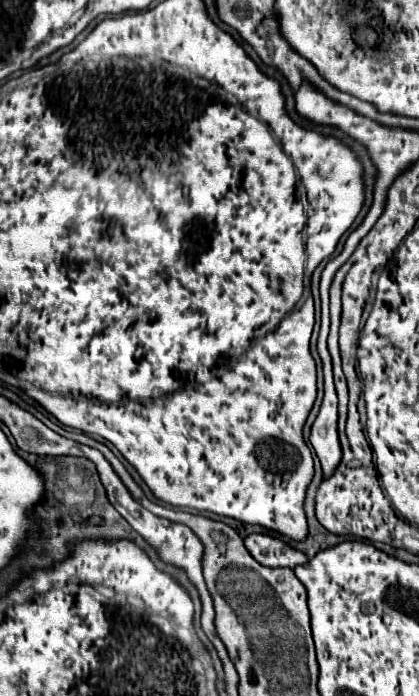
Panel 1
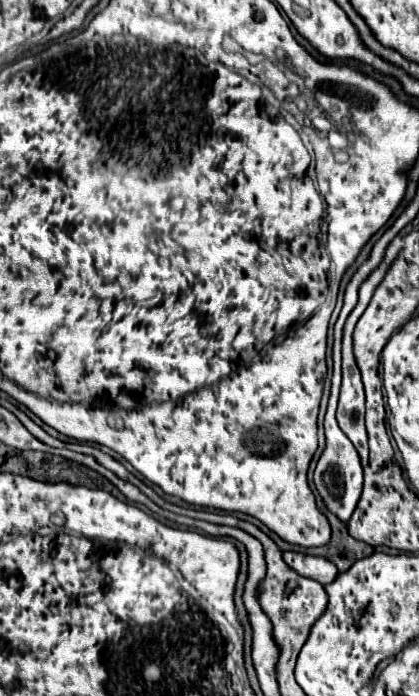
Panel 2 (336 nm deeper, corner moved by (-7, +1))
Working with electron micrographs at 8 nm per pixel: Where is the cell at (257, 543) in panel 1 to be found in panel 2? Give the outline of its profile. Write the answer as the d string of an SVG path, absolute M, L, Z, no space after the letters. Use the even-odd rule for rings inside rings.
M283 552L283 560L297 574L313 578L323 586L333 582L337 576L335 564L331 564L327 558L321 558L321 556L307 556L307 554L299 554L299 552Z

